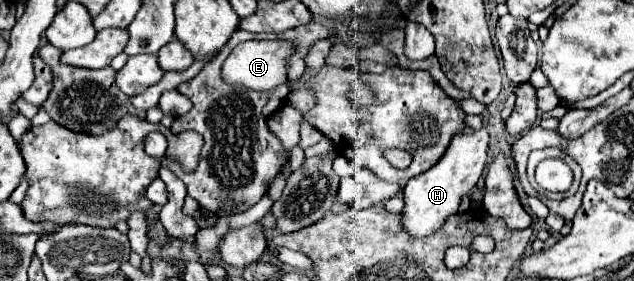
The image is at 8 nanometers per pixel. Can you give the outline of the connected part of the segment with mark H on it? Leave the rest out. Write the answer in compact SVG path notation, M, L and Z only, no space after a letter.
M467 127L463 133L453 137L449 149L439 159L437 165L407 181L403 189L405 207L401 211L401 227L409 235L427 237L429 233L437 233L437 229L441 229L445 219L457 213L461 197L475 187L475 183L483 173L485 159L487 159L487 143L489 143L487 129L475 131Z

